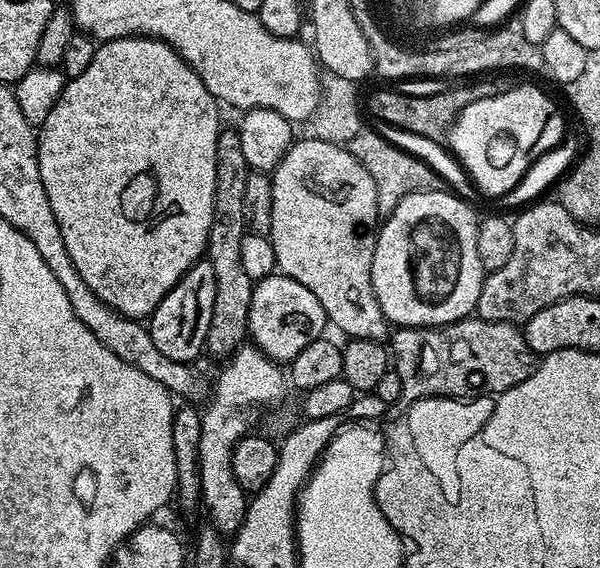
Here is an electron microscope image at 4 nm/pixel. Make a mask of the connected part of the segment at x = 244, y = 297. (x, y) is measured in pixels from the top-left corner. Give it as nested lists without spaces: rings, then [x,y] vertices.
[[[222,128],[215,147],[215,203],[207,246],[207,259],[211,267],[215,267],[215,307],[211,307],[211,327],[205,340],[207,353],[220,359],[228,358],[249,333],[251,295],[255,283],[243,267],[240,245],[247,232],[243,219],[243,195],[247,191],[250,172],[236,128]]]

